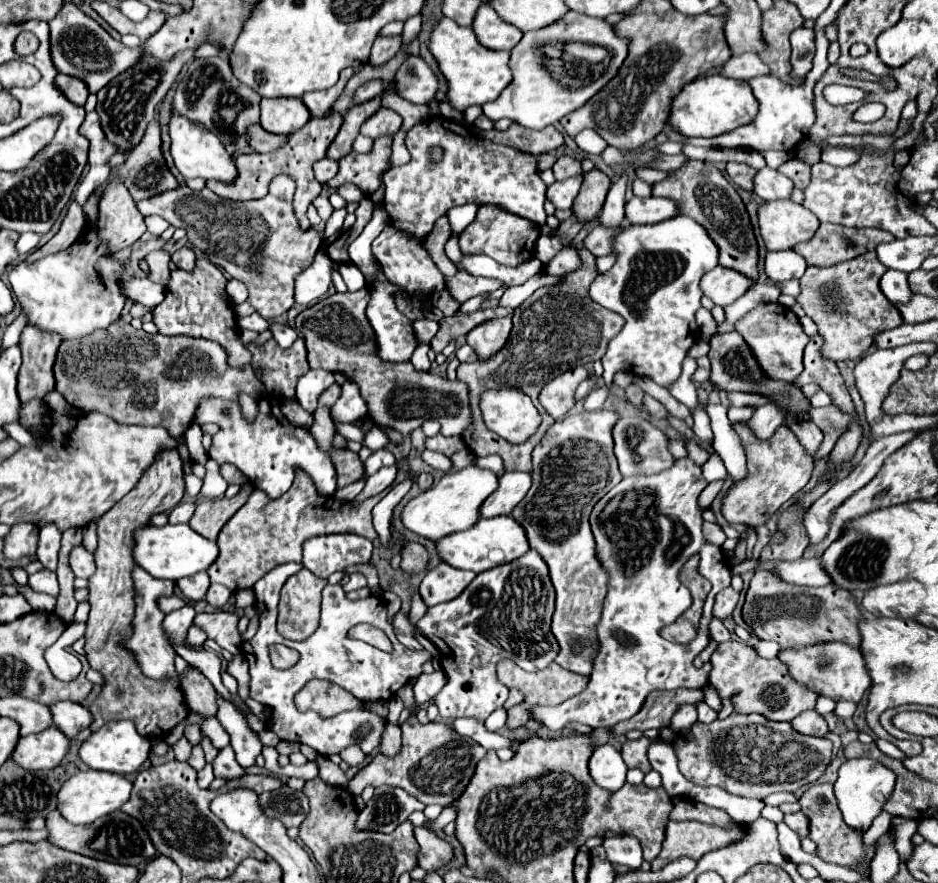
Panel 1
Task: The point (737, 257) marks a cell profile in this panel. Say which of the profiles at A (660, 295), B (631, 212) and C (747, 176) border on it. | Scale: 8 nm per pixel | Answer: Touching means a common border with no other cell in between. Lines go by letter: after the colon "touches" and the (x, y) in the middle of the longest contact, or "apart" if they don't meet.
A: touches (707, 231)
B: touches (669, 198)
C: touches (731, 182)

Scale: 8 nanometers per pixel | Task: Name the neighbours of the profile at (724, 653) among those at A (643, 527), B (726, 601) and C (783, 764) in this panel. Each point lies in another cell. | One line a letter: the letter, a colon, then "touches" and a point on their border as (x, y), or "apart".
A: touches (709, 672)
B: apart
C: touches (762, 716)

